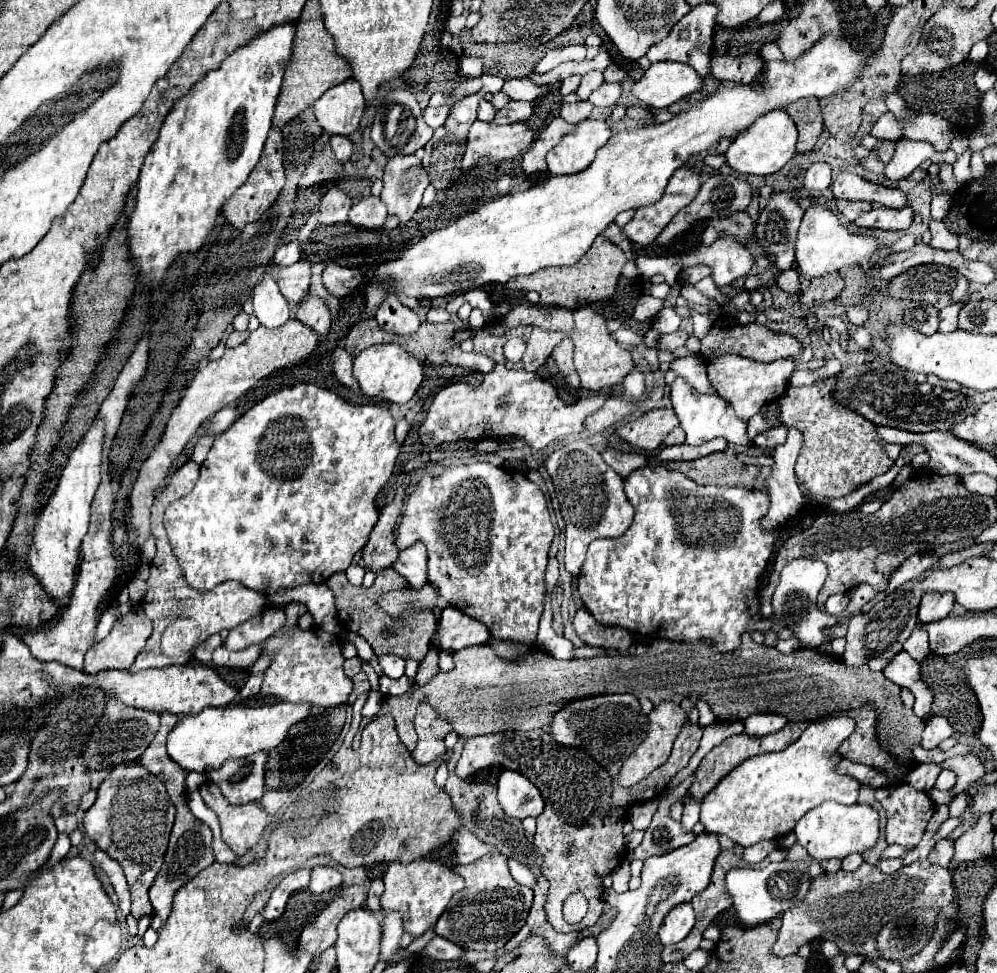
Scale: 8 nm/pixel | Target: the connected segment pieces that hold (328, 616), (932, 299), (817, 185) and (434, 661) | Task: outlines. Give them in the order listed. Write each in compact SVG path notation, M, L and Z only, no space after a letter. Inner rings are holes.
M326 583L322 585L300 585L285 591L278 591L272 595L266 595L268 603L285 606L292 602L304 603L308 613L312 613L317 627L336 634L340 629L334 597L330 593L330 587Z
M918 265L890 281L888 293L896 299L928 301L936 309L960 303L968 291L968 279L946 265Z
M812 163L804 173L804 187L808 191L824 191L832 183L832 169L828 163Z
M432 645L428 655L422 659L420 663L420 669L418 669L418 675L416 675L416 683L418 685L424 685L428 683L434 675L438 673L438 649Z

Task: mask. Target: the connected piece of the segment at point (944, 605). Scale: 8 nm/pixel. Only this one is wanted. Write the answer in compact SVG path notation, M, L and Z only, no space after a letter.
M926 591L922 601L920 601L920 611L918 611L918 621L920 623L930 623L930 621L940 621L952 611L954 605L954 595L952 593L936 593L936 591Z

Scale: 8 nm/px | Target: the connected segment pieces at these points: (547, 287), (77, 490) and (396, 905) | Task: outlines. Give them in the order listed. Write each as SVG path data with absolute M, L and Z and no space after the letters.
M600 235L576 265L550 267L550 269L540 269L530 275L518 275L518 277L512 277L506 285L510 289L524 289L524 291L540 293L542 305L558 305L558 307L576 309L576 307L588 305L592 301L608 299L616 289L616 283L618 283L624 263L626 263L624 251L618 245L614 245L610 239Z
M94 419L90 429L84 433L80 443L68 457L64 465L58 485L50 495L48 503L36 517L36 525L32 529L32 543L28 545L26 557L32 573L38 577L46 593L56 599L60 605L66 605L70 593L74 589L74 577L80 557L80 541L88 531L90 523L90 503L100 485L100 457L104 443L104 423L102 419Z
M414 859L412 863L390 863L388 871L384 875L384 893L382 893L382 909L388 911L400 911L404 917L404 931L408 931L412 937L420 937L426 929L430 929L442 911L446 909L450 897L464 889L464 879L454 873L448 865L440 863L438 859Z

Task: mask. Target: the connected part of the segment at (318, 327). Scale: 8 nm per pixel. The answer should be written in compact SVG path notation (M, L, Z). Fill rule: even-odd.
M308 293L306 301L302 301L302 305L296 305L296 317L304 325L312 327L320 337L324 337L328 333L330 323L332 323L332 313L330 313L326 301L312 293Z

